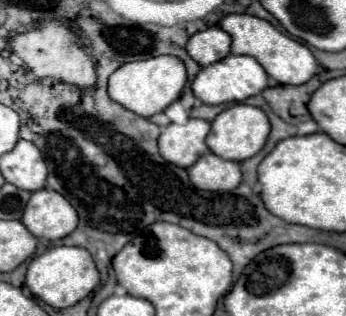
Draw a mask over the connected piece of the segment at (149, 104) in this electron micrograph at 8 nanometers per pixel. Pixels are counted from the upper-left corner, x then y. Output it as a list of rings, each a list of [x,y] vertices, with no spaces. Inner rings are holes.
[[[160,55],[160,57],[152,57],[144,61],[124,63],[122,67],[118,67],[108,79],[108,95],[116,103],[134,111],[136,115],[152,117],[156,113],[162,113],[168,105],[180,99],[186,81],[188,81],[188,75],[186,75],[184,63],[178,57]]]

